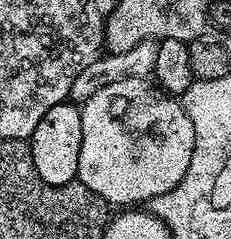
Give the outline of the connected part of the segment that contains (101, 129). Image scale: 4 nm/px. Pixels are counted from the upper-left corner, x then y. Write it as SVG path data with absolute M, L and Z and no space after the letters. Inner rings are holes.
M148 78L120 79L114 83L105 83L98 91L91 93L89 99L84 100L81 107L81 120L83 121L83 145L79 149L77 179L83 185L87 185L87 189L91 189L99 197L103 197L106 203L110 205L116 205L116 203L145 205L148 204L149 200L175 189L175 185L179 185L179 181L183 181L183 177L187 173L187 165L191 165L191 153L195 149L195 129L191 125L184 106L174 96L166 95L160 87L154 85Z

